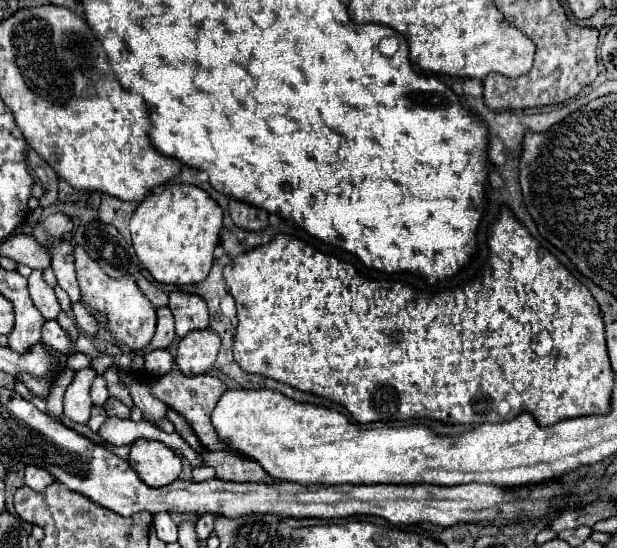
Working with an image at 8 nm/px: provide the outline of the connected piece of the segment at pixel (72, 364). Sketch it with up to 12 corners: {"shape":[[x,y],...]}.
{"shape":[[84,353],[68,357],[67,367],[79,370],[91,367],[92,359]]}

